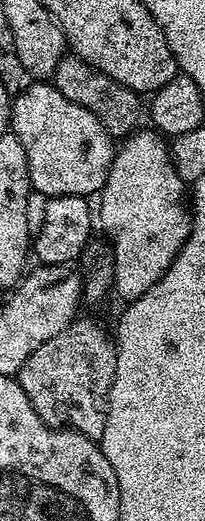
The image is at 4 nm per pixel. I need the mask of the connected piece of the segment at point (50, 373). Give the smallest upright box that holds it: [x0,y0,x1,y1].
[18,320,116,440]

